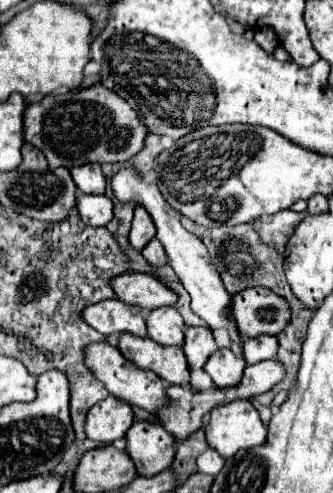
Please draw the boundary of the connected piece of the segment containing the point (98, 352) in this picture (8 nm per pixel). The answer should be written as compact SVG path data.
M91 343L85 351L85 363L87 367L95 373L95 377L99 381L103 381L105 389L117 397L117 399L123 399L131 405L137 405L141 409L147 409L149 413L157 413L161 407L165 407L165 387L167 383L157 377L153 371L145 371L145 369L139 369L135 367L133 363L129 363L117 347L109 345L109 343Z

